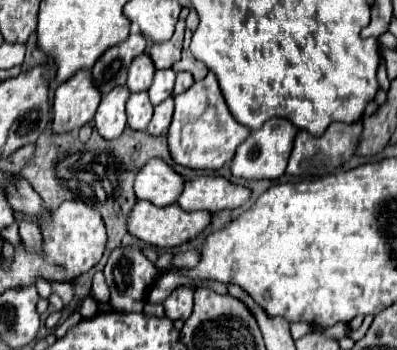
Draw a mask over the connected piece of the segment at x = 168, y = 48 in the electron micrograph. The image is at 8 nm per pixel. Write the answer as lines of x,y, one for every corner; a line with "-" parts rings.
180,19
176,23
176,31
174,35
164,41
164,43
154,43
148,53
156,65
156,69
166,69
166,67
172,67
174,61
178,61
180,57
180,51
182,51
182,39
184,39
184,21

